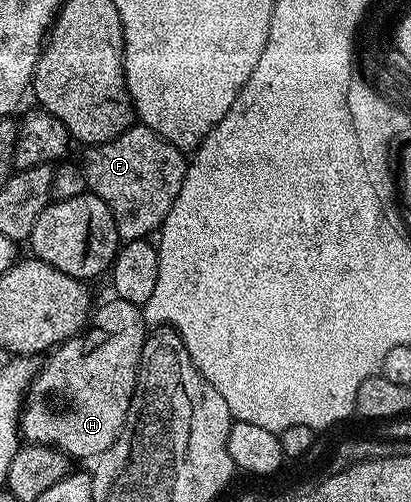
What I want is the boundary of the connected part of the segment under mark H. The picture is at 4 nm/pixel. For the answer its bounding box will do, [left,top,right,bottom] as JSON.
[20,300,148,459]

